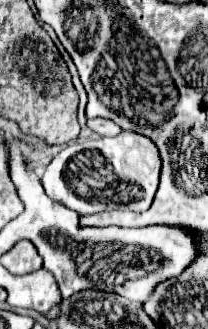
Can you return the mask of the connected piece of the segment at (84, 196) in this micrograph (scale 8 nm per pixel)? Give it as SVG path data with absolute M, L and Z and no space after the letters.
M124 130L114 138L96 138L62 148L48 164L42 186L52 200L74 208L80 214L96 214L102 210L148 210L158 188L162 160L156 144L138 134Z

